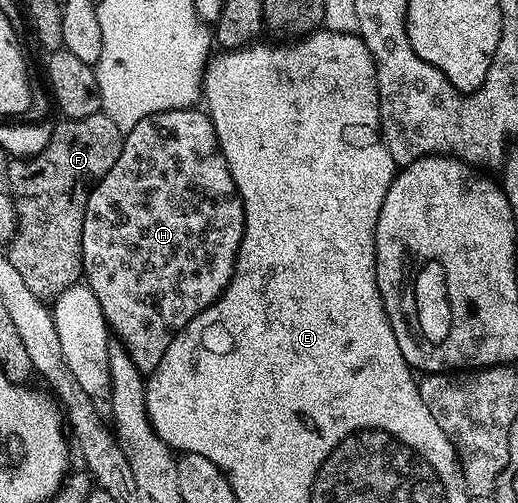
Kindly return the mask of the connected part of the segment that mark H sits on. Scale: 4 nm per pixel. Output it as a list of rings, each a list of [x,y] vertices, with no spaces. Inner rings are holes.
[[[185,107],[164,113],[152,113],[152,117],[144,117],[140,125],[125,132],[122,152],[120,157],[116,157],[116,165],[112,165],[106,176],[94,184],[88,197],[82,234],[82,273],[86,286],[92,289],[96,301],[100,301],[100,309],[106,318],[107,328],[117,338],[118,335],[122,338],[119,339],[121,346],[125,347],[139,371],[153,373],[168,349],[172,333],[181,331],[184,325],[188,325],[188,321],[192,321],[192,317],[196,317],[204,308],[212,305],[222,296],[222,290],[226,288],[234,272],[234,262],[238,256],[242,234],[245,232],[242,199],[238,196],[238,190],[232,181],[232,173],[228,169],[228,161],[224,161],[214,126],[205,110]]]

